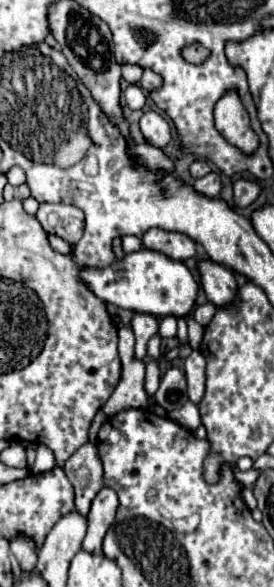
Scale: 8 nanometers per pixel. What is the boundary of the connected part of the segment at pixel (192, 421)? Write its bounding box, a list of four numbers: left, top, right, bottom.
[166,402,200,432]

